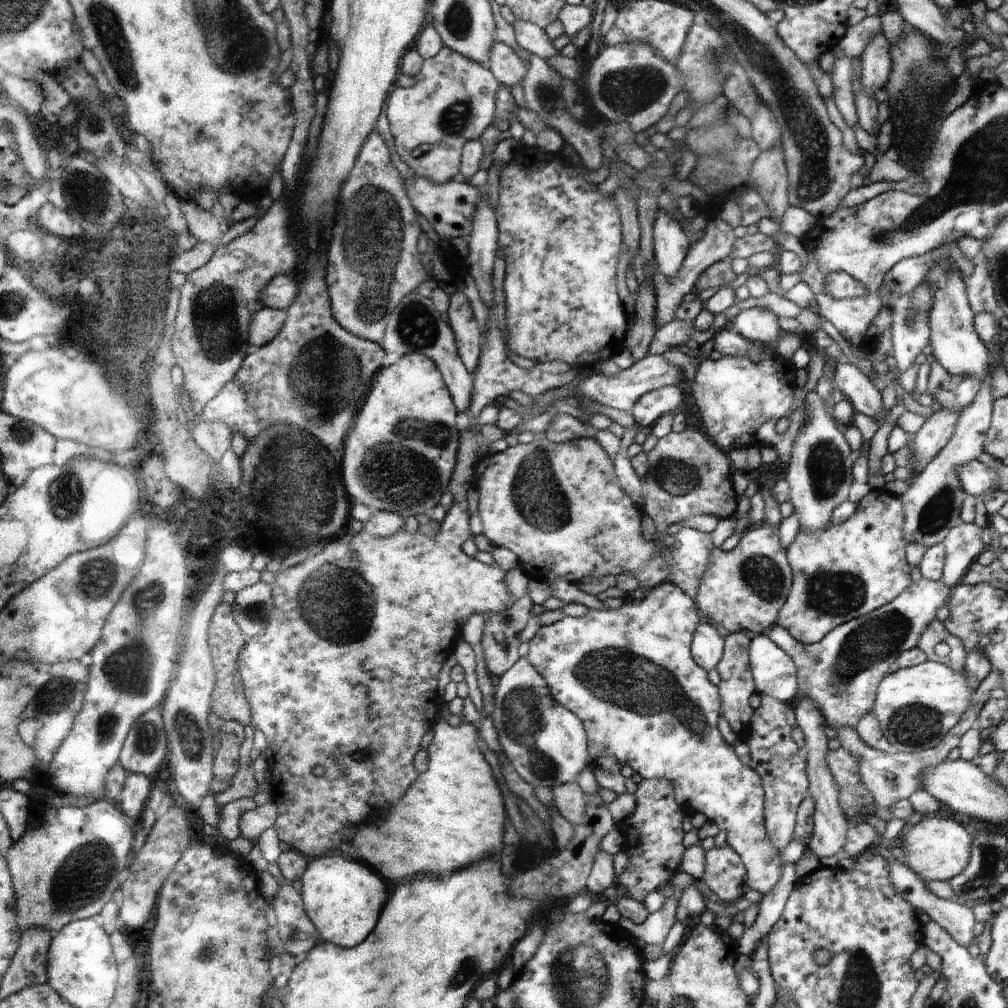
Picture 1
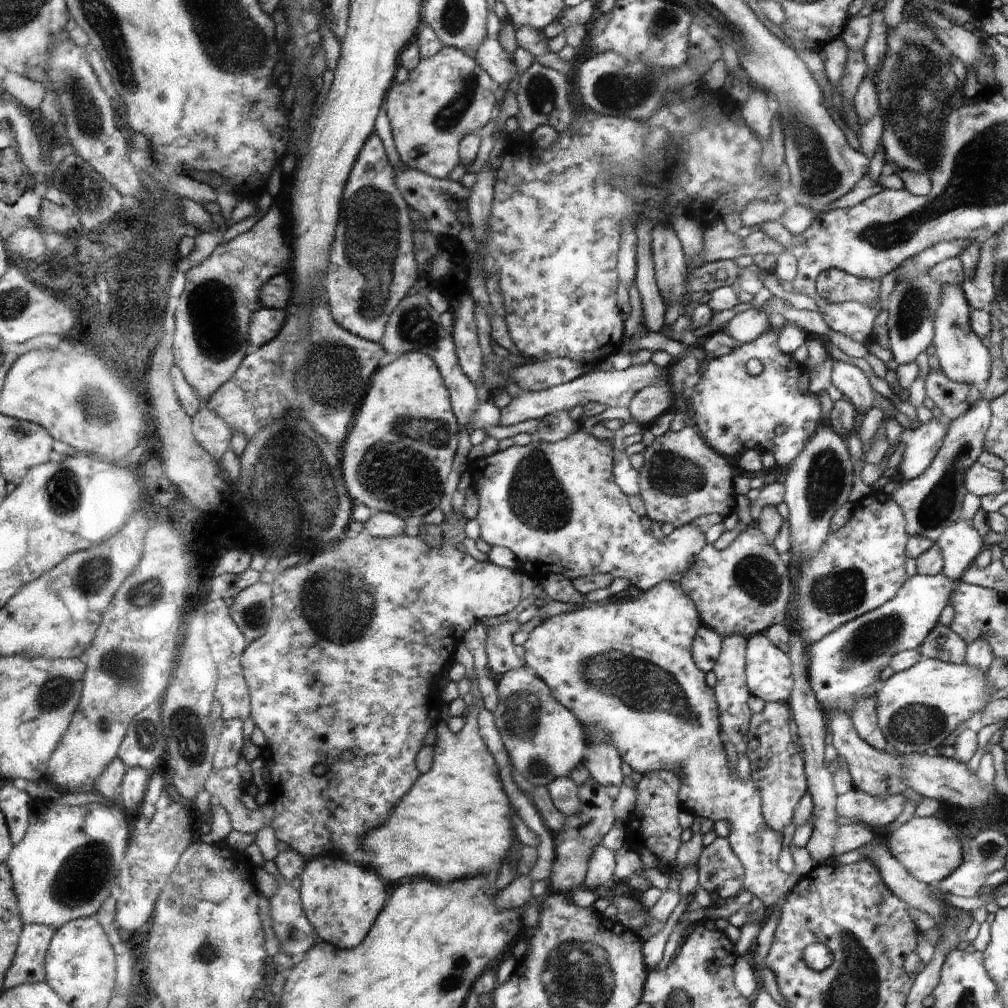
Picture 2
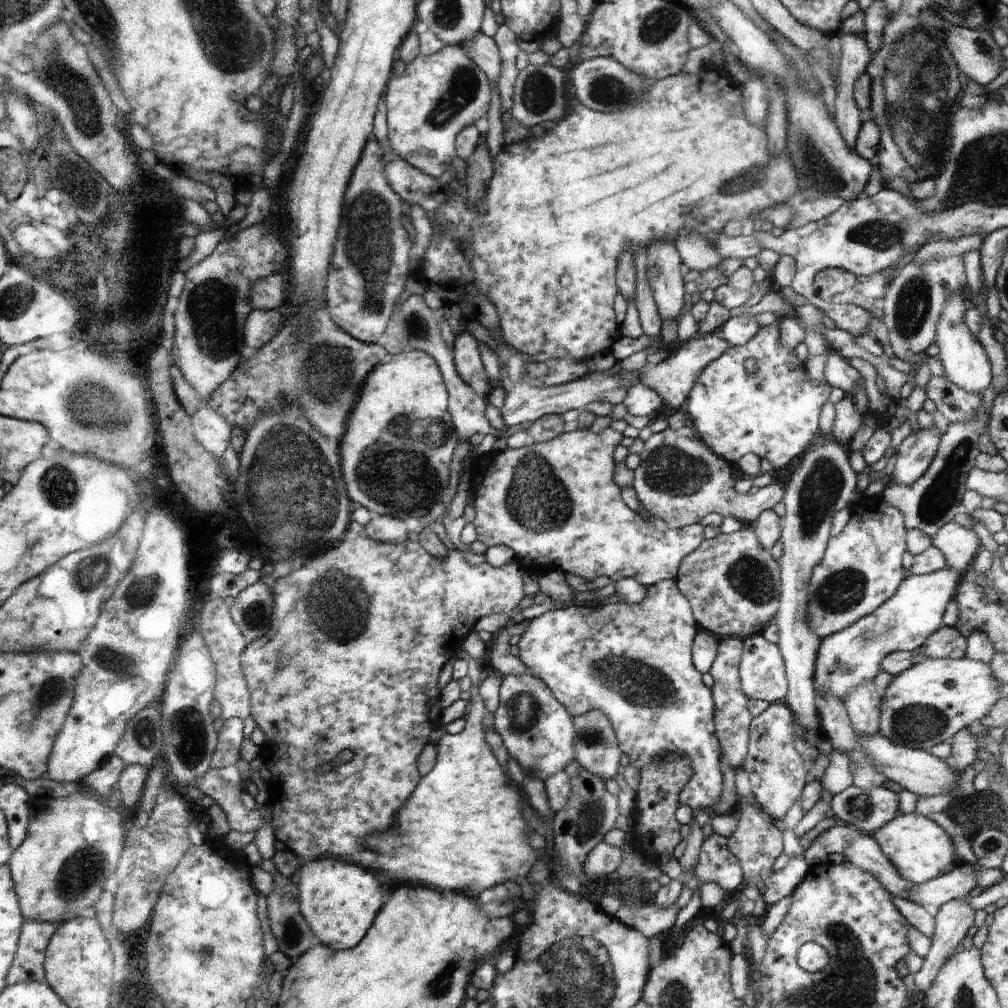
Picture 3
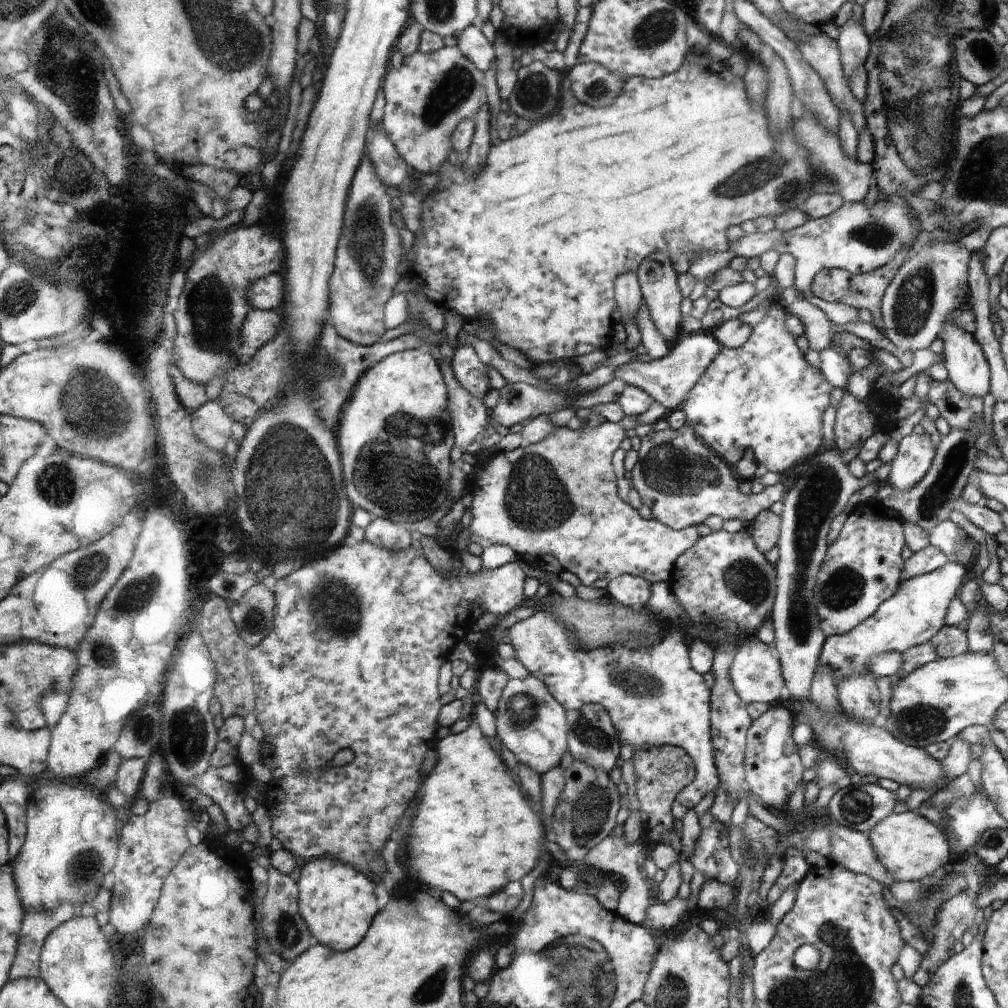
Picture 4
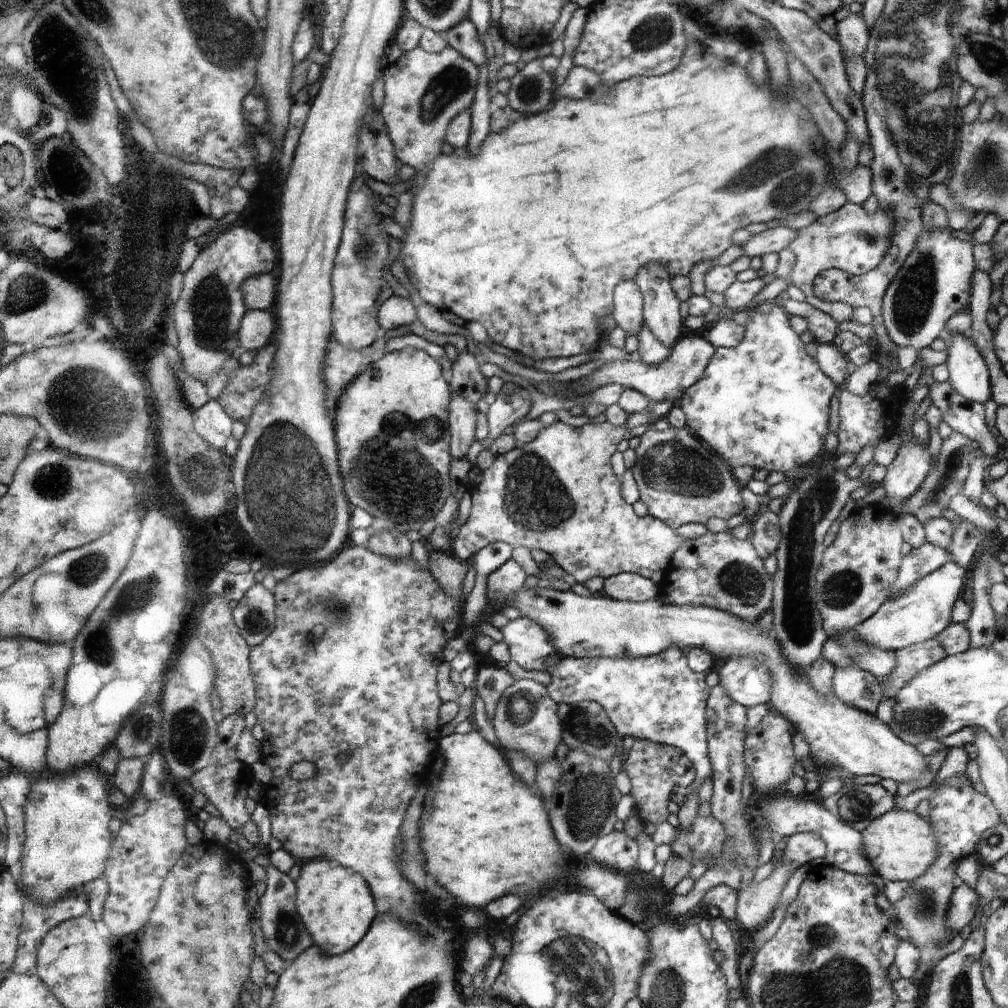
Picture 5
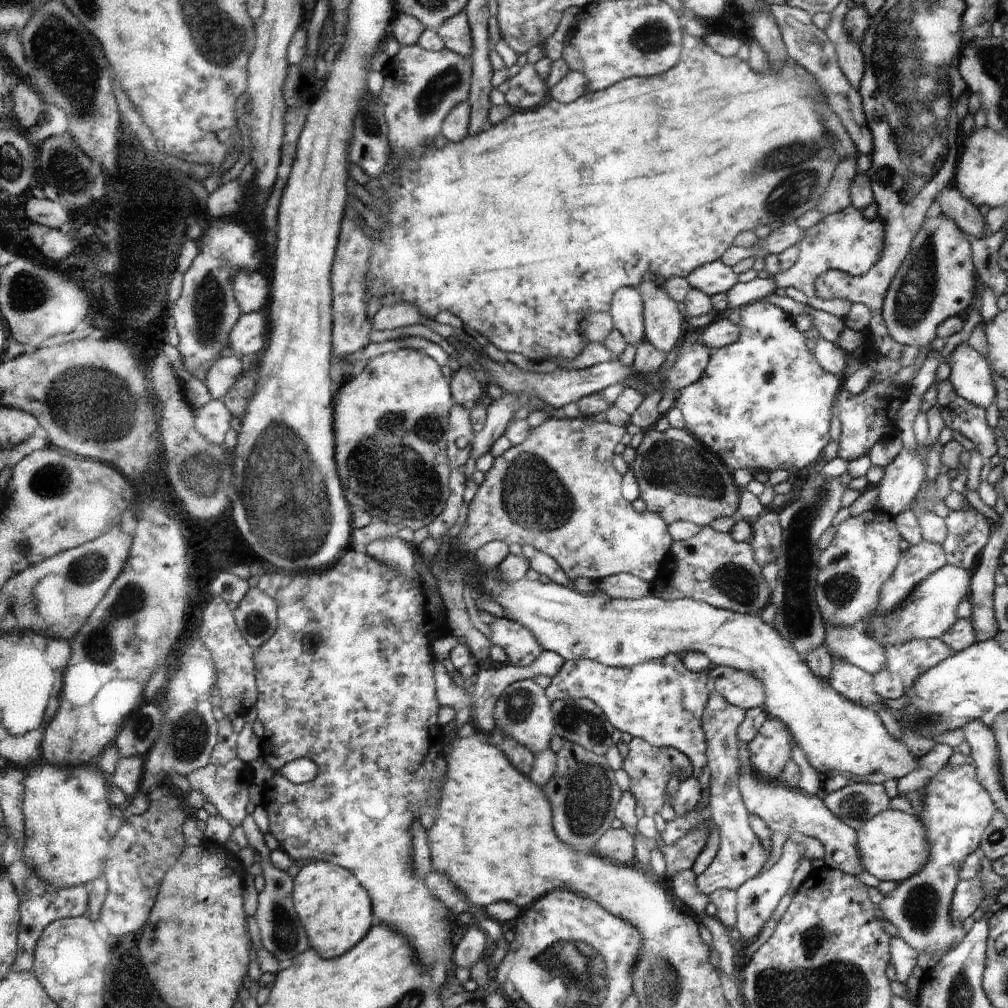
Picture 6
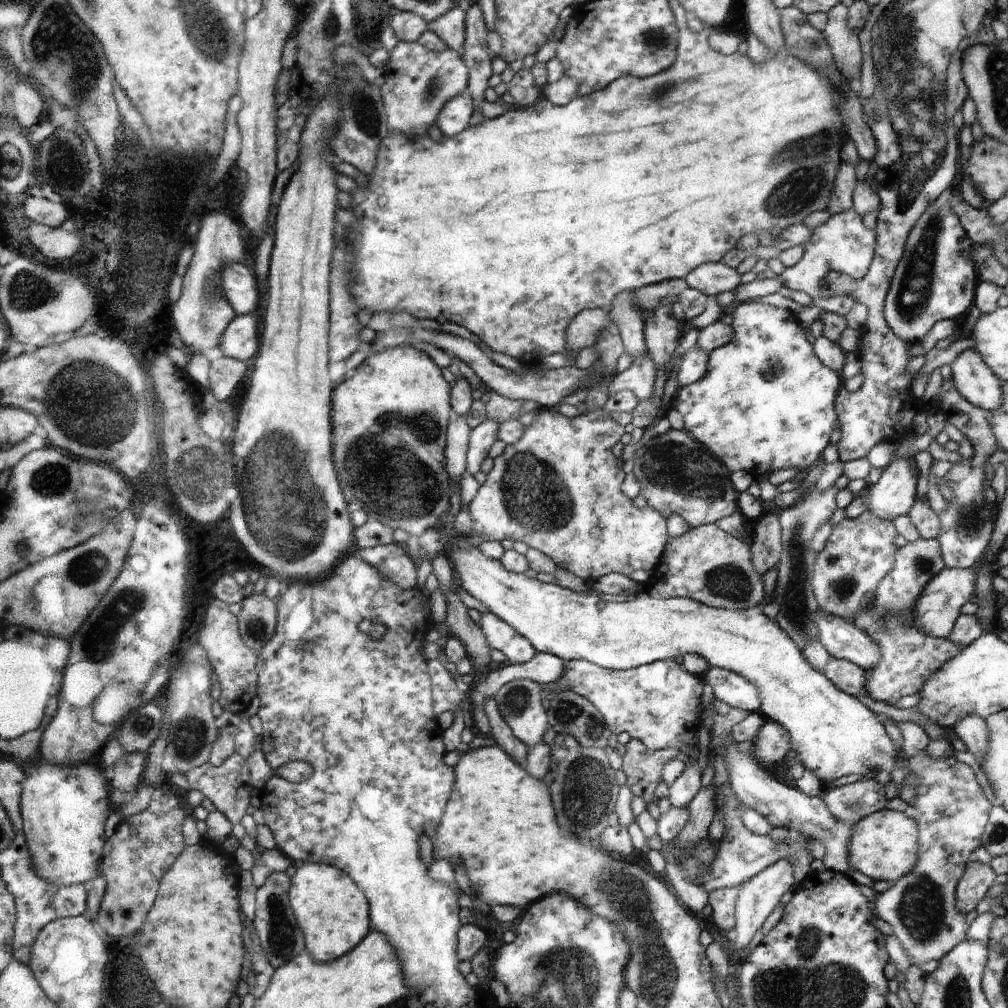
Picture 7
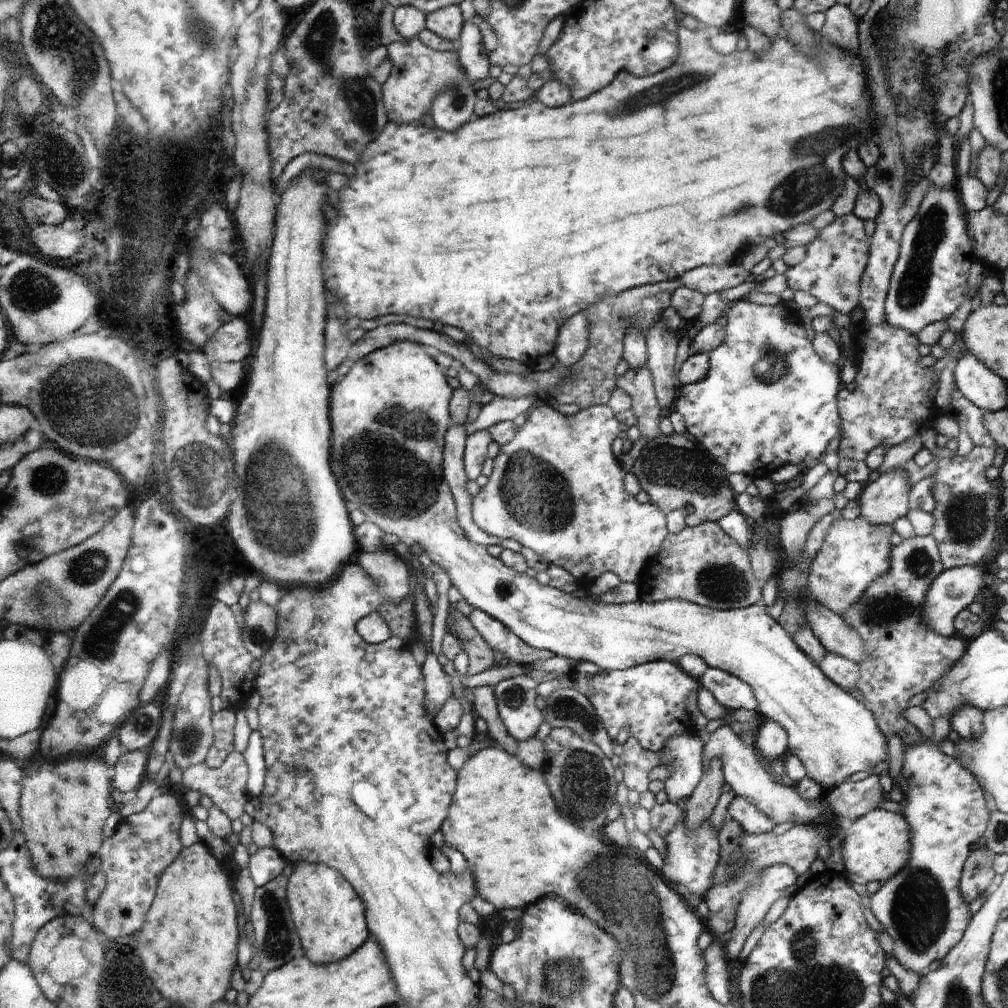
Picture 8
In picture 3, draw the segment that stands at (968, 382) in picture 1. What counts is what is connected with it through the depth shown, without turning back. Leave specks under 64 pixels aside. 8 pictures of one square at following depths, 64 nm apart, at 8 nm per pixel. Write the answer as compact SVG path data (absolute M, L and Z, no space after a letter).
M932 376L925 392L949 424L966 422L982 406L982 397L978 392L968 392L946 376Z

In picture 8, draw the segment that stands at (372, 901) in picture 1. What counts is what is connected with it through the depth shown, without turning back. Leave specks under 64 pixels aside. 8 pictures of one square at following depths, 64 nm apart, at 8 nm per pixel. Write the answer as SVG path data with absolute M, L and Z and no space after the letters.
M324 864L293 865L293 872L288 877L287 899L288 904L292 904L292 920L296 922L296 932L300 932L300 940L308 952L308 960L320 966L344 960L370 938L362 902L338 870Z

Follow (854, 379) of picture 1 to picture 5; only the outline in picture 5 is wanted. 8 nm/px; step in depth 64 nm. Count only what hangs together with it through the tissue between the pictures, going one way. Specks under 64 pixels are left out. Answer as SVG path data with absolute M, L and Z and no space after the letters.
M817 344L816 362L830 380L835 381L838 386L844 386L851 371L851 363L838 347L832 344Z

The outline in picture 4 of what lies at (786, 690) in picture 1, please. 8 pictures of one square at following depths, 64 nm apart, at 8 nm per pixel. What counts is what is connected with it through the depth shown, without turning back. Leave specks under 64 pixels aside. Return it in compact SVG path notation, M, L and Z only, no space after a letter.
M757 637L745 638L744 642L738 645L738 652L734 656L734 662L728 670L732 676L732 684L736 694L742 698L745 704L750 702L764 702L764 704L779 704L782 696L785 695L787 684L783 676L783 665L780 664L780 658L773 644L768 645Z

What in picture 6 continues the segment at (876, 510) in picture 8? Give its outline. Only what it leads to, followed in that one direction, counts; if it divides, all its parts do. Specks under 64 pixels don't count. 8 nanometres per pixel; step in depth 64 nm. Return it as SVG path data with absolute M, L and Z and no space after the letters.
M903 449L885 468L883 478L876 484L877 508L893 518L910 509L922 488L922 482L927 480L927 470L918 449L914 452Z

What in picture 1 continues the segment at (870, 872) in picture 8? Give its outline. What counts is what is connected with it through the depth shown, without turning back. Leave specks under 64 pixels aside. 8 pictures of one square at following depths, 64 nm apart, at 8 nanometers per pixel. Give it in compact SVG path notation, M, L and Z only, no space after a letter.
M942 817L921 818L906 825L897 846L901 847L910 868L924 880L949 881L964 868L972 858L972 837L960 823Z

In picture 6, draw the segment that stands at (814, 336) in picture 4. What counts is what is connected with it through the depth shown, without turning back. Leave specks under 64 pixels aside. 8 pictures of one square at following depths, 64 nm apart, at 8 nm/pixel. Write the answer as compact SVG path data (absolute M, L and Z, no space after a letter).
M774 292L770 298L765 300L783 309L784 312L791 313L793 318L797 317L799 314L812 316L812 328L818 330L818 334L820 334L822 340L827 340L832 344L838 342L838 336L840 336L840 332L844 330L845 319L836 318L832 316L832 314L828 314L824 311L818 311L810 305L804 305L790 297L779 296Z

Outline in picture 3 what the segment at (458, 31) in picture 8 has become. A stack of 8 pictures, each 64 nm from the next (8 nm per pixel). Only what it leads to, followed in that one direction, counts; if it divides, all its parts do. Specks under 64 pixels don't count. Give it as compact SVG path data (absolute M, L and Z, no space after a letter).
M478 32L472 40L468 40L466 44L462 45L468 56L487 73L489 80L498 82L502 62L494 39Z

